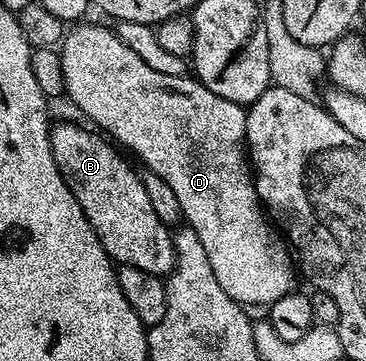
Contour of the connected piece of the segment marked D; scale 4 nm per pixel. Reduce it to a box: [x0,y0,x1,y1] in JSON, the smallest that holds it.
[58,25,298,308]

